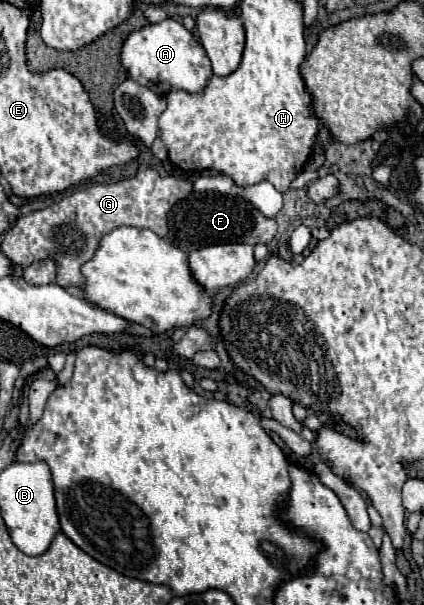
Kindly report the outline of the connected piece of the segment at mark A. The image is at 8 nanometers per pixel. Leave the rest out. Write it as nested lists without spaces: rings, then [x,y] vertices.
[[[167,18],[157,24],[147,24],[141,30],[131,32],[129,38],[123,42],[121,64],[127,70],[129,80],[157,94],[169,94],[173,90],[185,90],[189,94],[197,94],[205,90],[209,78],[213,76],[211,62],[203,46],[183,24],[179,24],[173,18]]]

